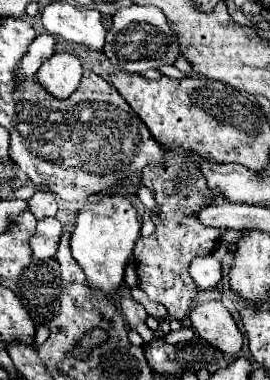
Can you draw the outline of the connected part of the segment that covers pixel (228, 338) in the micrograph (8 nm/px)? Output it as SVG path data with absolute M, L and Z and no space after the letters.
M209 301L203 305L197 305L189 319L193 323L193 329L217 351L229 357L237 357L243 345L243 335L235 325L235 319L225 309L221 301Z

